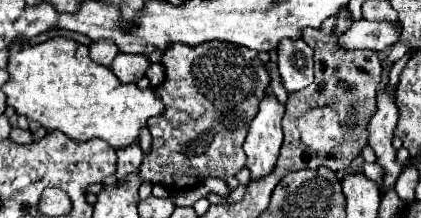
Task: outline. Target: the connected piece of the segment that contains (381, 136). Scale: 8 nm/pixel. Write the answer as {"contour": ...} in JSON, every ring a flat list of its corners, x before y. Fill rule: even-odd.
{"contour":[[388,84,384,86,382,92,378,92,378,108,376,114,372,116,370,124,368,124,368,144,372,146,372,150,378,156,378,164,384,168,386,176,384,176,384,186,380,188,380,192,386,192,386,188,390,188,398,174,402,172,402,166,396,162,396,150,392,148,390,140,392,140,392,132,396,128,398,122,398,102,396,98,388,92]]}

